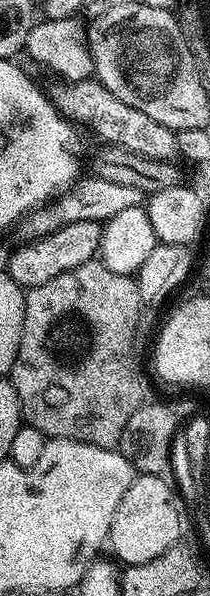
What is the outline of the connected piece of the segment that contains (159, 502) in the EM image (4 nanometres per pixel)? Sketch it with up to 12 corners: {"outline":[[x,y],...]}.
{"outline":[[134,477],[107,539],[118,563],[178,545],[183,512],[164,478]]}

